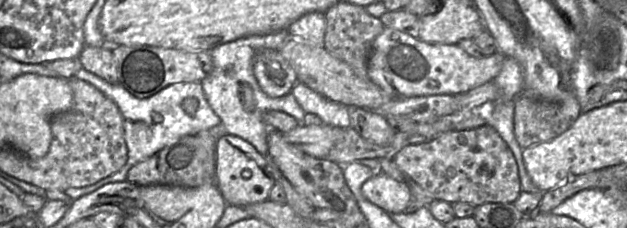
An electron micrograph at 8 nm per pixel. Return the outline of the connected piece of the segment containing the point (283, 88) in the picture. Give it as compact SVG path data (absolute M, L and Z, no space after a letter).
M264 49L254 57L253 71L264 93L272 98L291 92L297 75L278 50Z

